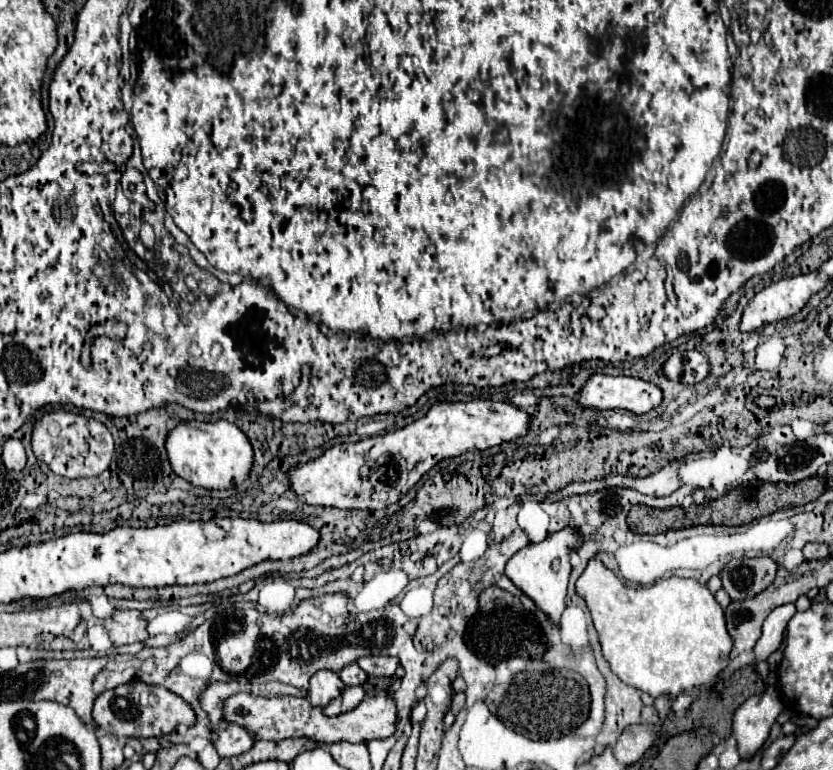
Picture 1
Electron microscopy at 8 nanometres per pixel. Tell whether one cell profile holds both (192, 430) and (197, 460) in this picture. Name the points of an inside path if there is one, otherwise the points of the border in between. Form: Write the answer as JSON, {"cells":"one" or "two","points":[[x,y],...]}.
{"cells":"one","points":[[197,445]]}

